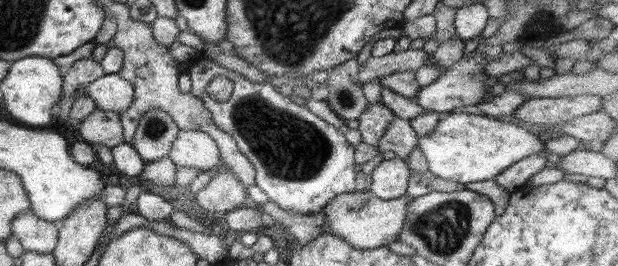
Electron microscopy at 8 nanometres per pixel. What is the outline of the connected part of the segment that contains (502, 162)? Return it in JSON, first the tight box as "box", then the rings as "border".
{"box":[417,113,543,184],"border":[[[446,113],[434,130],[417,139],[418,150],[427,163],[428,171],[442,180],[452,180],[458,184],[490,180],[524,158],[543,150],[543,145],[527,128],[516,122],[474,115],[469,113]]]}

